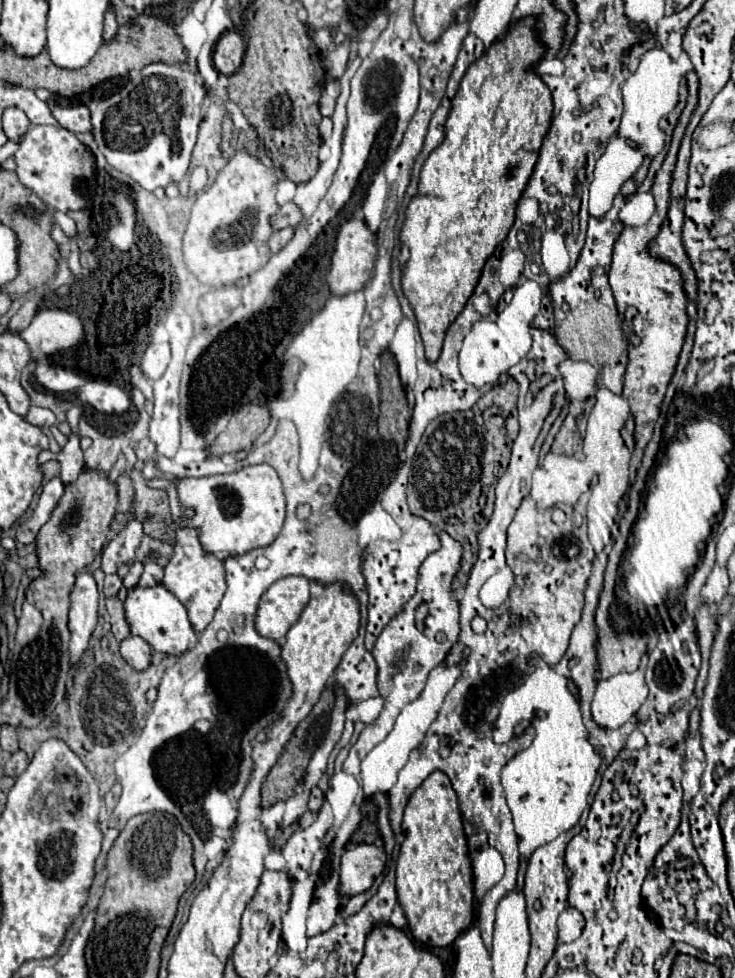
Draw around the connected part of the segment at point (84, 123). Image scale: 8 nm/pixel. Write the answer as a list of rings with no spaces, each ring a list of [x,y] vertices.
[[[79,104],[79,106],[69,106],[69,108],[61,108],[61,106],[53,106],[51,108],[53,118],[59,122],[59,126],[71,130],[71,132],[89,132],[91,130],[91,116],[87,106]]]

